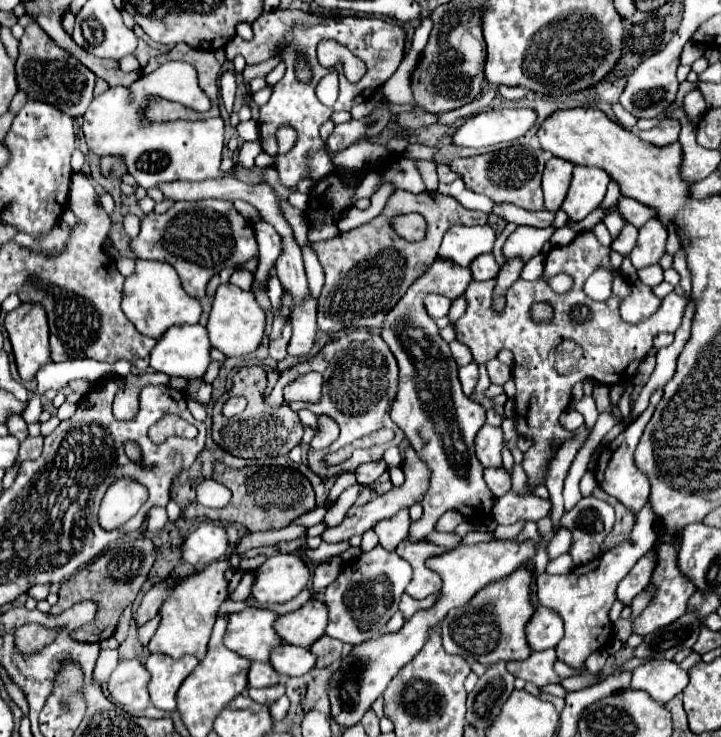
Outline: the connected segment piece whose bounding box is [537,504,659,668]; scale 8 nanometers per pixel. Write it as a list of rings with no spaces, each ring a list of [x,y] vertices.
[[[647,504],[637,514],[635,526],[633,526],[631,534],[627,536],[627,542],[621,542],[619,546],[607,550],[605,554],[597,556],[587,566],[573,568],[573,572],[567,576],[549,576],[549,574],[539,576],[539,580],[537,580],[539,602],[547,608],[557,610],[565,622],[565,636],[557,644],[557,658],[559,660],[567,662],[569,666],[579,668],[591,652],[601,650],[609,644],[613,628],[611,628],[607,614],[609,614],[611,604],[615,602],[617,584],[635,566],[635,562],[643,554],[647,554],[647,550],[651,550],[655,536],[657,536],[657,528],[659,528],[659,520]]]

